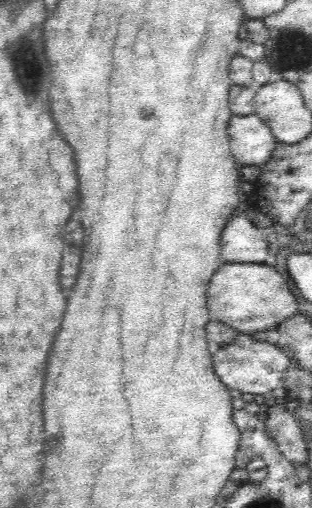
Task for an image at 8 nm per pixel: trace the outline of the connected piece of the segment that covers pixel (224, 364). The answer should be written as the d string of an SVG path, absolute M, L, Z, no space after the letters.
M242 335L228 345L214 348L212 362L215 374L229 390L264 396L282 384L283 375L289 367L290 357L276 345Z

